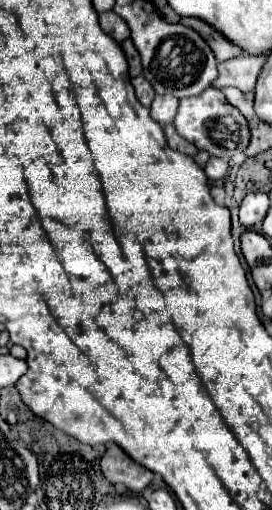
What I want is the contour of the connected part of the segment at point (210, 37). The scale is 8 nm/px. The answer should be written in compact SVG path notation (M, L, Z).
M184 17L184 19L180 19L180 23L186 25L186 27L192 27L196 33L200 33L200 37L210 45L216 61L226 61L226 59L232 59L236 55L242 55L242 51L236 49L236 45L224 41L224 37L220 37L220 33L216 33L216 29L208 27L204 21Z

